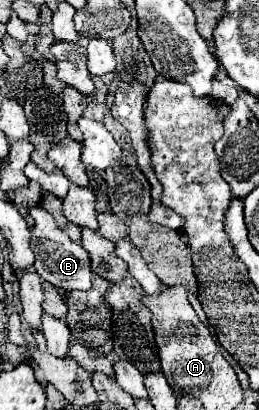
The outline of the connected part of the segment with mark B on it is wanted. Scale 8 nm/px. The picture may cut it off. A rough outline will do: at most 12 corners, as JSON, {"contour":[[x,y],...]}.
{"contour":[[32,208],[36,272],[64,292],[92,286],[90,256]]}

